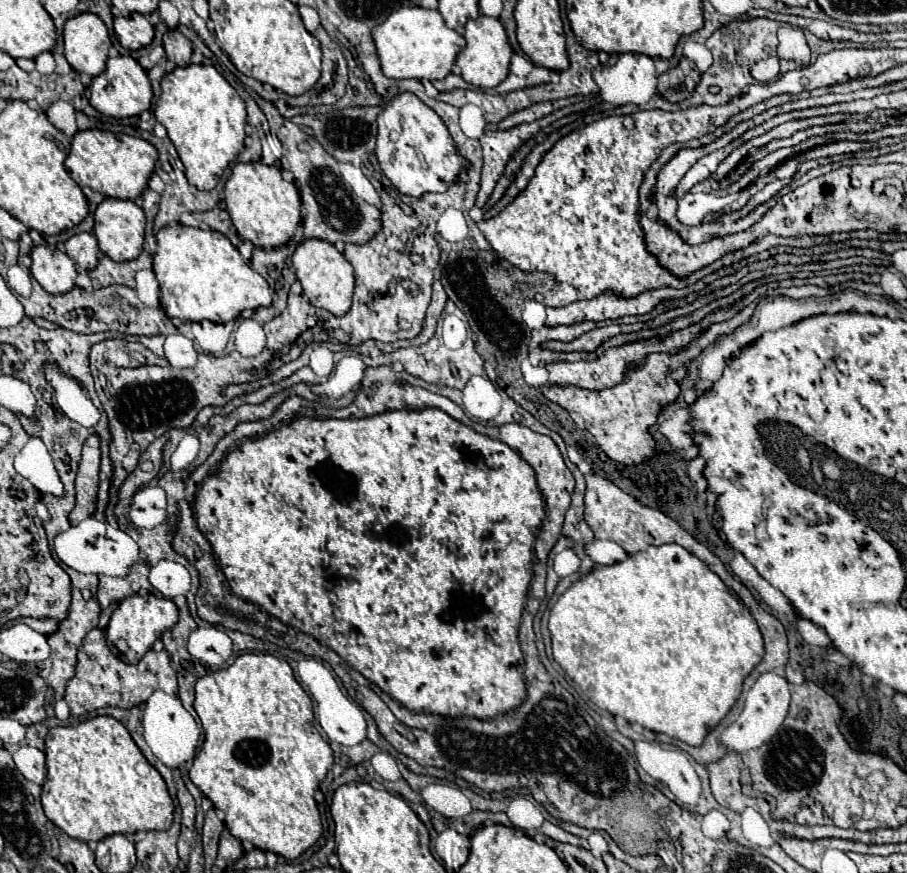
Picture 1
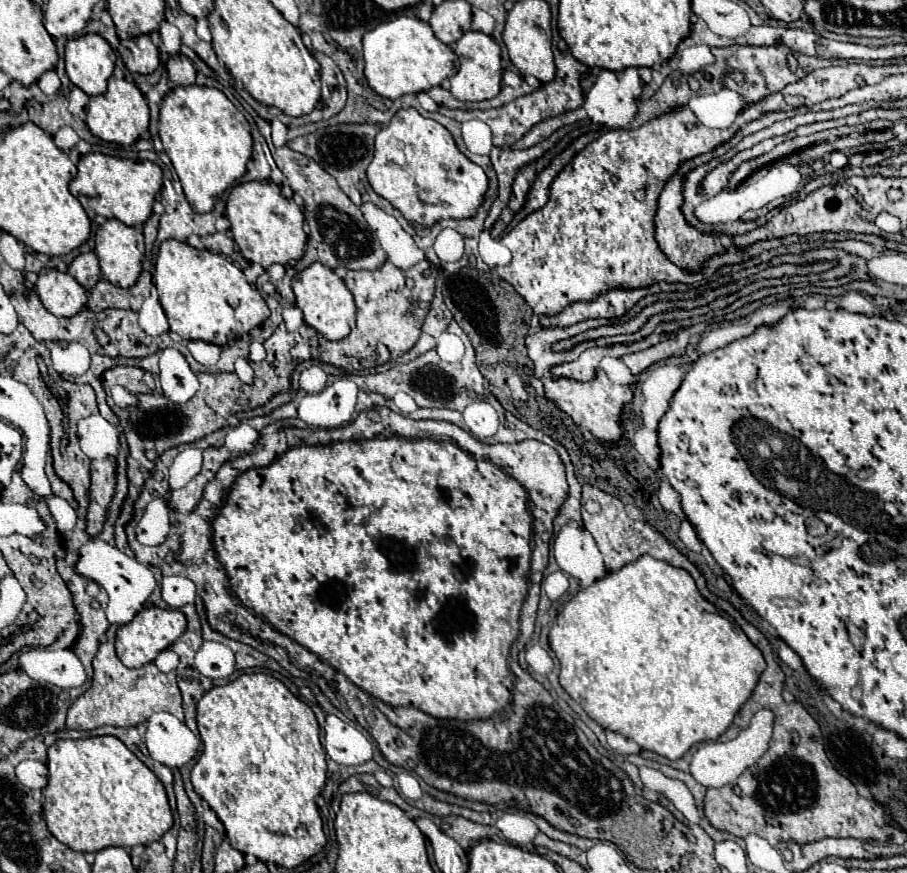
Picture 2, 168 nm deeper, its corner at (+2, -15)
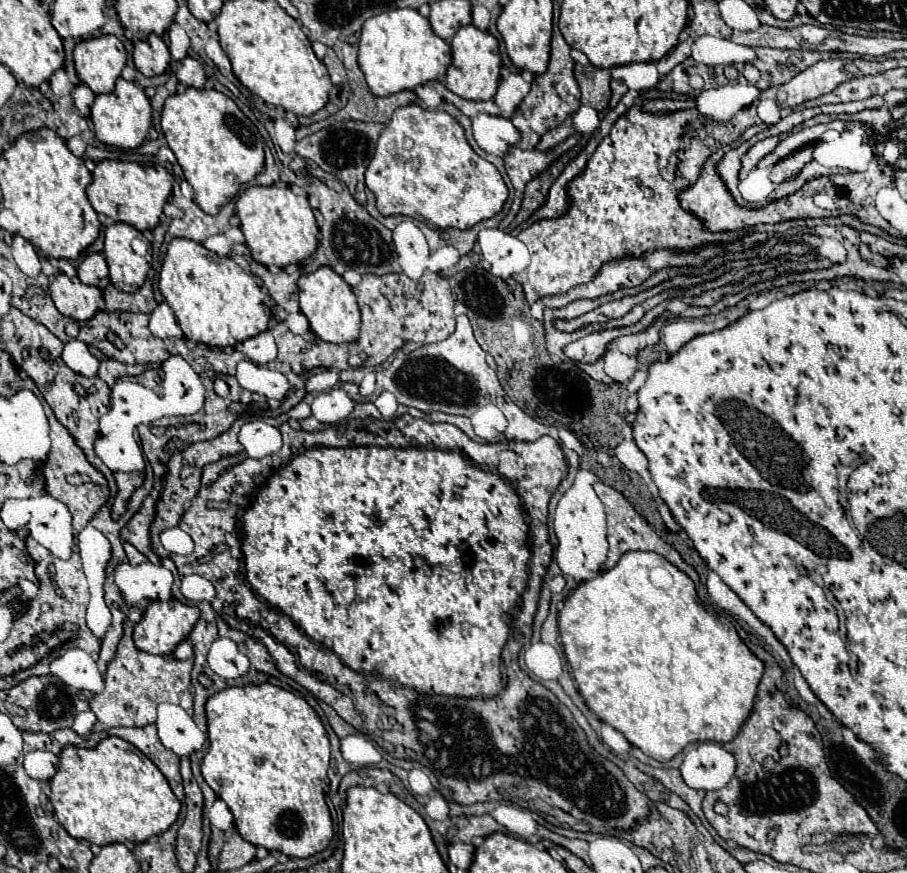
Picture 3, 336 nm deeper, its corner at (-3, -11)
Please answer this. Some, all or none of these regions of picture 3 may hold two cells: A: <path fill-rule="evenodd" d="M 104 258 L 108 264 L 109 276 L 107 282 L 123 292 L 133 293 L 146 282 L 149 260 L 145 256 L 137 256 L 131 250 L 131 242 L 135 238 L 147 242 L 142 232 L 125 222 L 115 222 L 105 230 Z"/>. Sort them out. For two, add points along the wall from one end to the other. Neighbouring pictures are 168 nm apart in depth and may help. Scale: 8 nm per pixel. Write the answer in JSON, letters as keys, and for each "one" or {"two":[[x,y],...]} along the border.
{"A":"one"}

